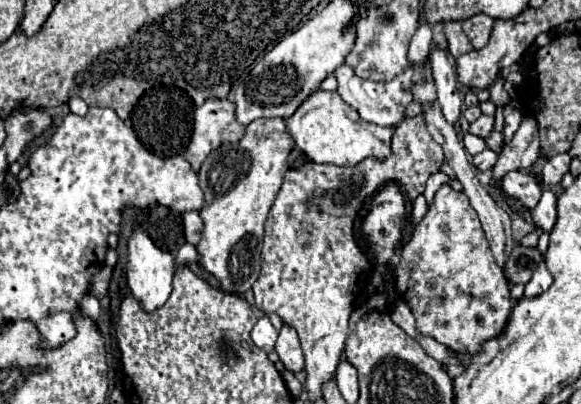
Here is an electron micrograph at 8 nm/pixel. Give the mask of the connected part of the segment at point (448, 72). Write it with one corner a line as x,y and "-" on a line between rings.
439,48
431,52
431,68
433,68
433,78
435,78
441,108
443,108
443,116
449,124
455,124
461,116
461,98
457,92
455,68
449,64
447,54

